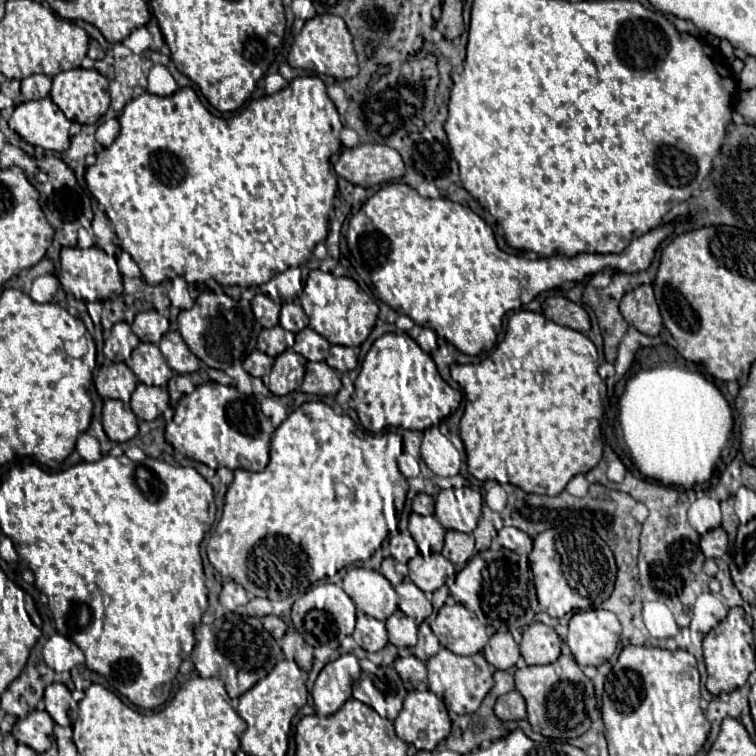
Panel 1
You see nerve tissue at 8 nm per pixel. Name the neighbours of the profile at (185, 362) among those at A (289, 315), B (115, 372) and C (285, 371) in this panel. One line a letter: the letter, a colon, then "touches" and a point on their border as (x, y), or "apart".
A: apart
B: apart
C: apart

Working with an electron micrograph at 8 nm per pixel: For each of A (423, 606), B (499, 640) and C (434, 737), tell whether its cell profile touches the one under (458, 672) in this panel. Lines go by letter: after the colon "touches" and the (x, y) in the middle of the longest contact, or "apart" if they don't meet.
A: apart
B: touches (488, 661)
C: touches (441, 700)

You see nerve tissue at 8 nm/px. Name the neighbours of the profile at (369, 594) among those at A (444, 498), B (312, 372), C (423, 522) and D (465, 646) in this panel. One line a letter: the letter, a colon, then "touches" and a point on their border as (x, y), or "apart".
A: apart
B: apart
C: apart
D: apart

